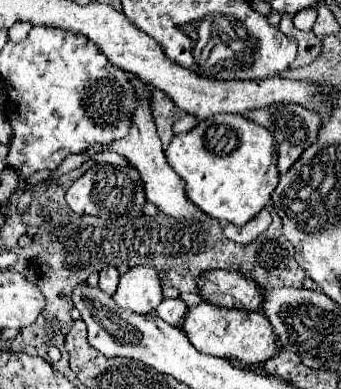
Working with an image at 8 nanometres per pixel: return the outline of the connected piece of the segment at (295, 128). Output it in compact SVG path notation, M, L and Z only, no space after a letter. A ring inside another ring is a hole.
M278 103L278 105L270 105L264 109L252 109L246 113L246 117L256 123L266 127L272 137L278 143L278 171L286 173L286 169L290 169L290 165L300 157L300 153L314 143L314 137L322 125L322 117L314 111L314 109L306 109L302 105L292 105L292 103Z

